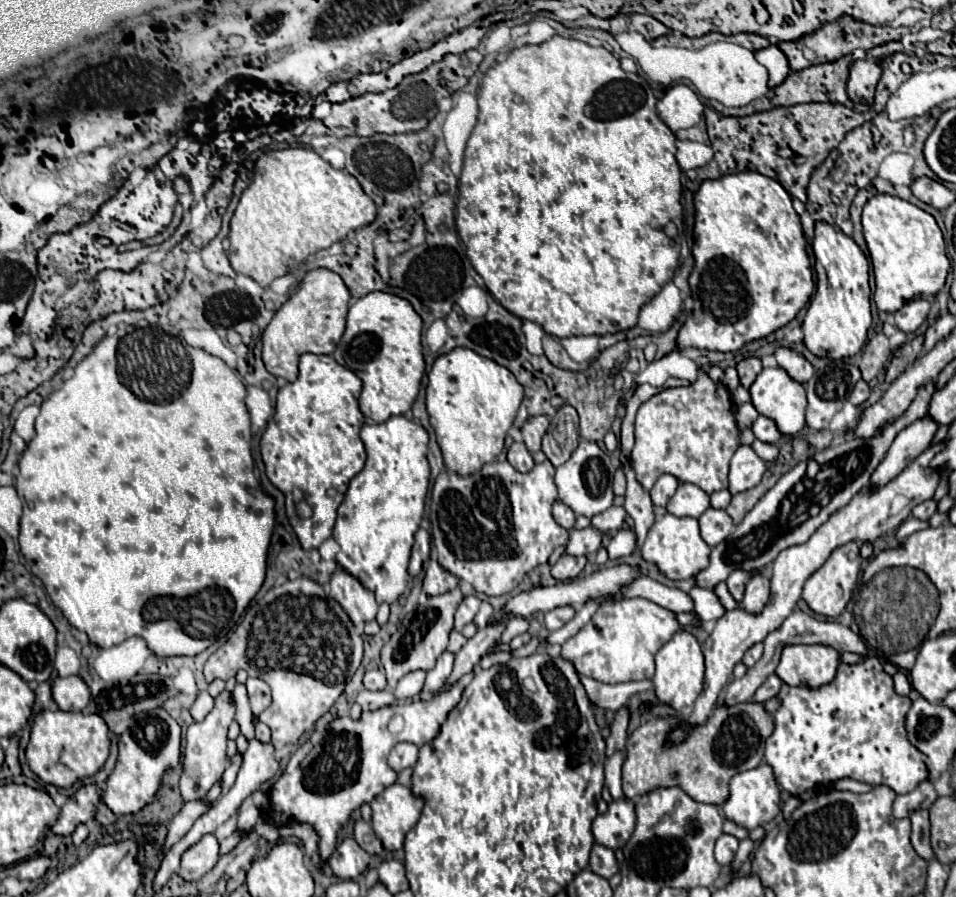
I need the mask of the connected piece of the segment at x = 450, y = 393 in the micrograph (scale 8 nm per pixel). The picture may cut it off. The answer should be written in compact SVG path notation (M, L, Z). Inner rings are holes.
M454 348L436 358L428 374L426 390L430 424L436 432L446 468L460 476L468 476L484 464L494 462L504 448L506 432L524 396L514 374L470 348Z

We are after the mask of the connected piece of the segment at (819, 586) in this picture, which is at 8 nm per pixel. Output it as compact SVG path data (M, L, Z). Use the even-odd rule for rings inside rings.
M846 544L842 548L836 548L830 554L830 558L806 580L804 590L802 590L802 598L806 600L810 610L814 610L816 614L826 616L826 618L838 618L842 614L842 610L846 608L848 600L852 598L852 590L856 586L858 572L860 572L860 560L858 558L856 560L848 558L850 552L856 552L854 546L850 548L850 544Z

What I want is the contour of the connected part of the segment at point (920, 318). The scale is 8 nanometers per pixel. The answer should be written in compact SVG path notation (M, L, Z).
M914 298L906 302L906 306L902 306L898 312L894 312L896 326L906 334L916 332L920 324L926 320L928 312L930 312L930 302L924 298Z

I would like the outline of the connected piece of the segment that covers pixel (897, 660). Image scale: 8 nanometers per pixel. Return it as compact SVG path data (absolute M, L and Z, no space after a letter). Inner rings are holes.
M917 648L900 654L894 654L894 656L890 656L890 662L892 662L894 666L902 668L902 670L910 670L915 664L917 654Z

